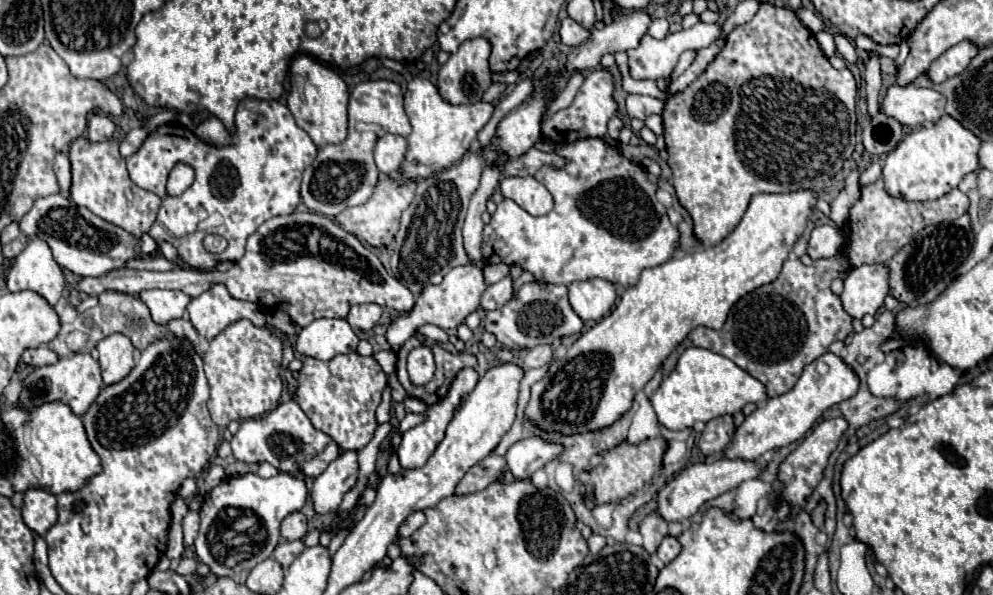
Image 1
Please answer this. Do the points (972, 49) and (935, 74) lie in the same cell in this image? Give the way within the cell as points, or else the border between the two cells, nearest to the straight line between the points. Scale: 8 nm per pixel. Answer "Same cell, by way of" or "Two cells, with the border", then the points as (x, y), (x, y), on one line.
Same cell, by way of (952, 59), (948, 66)

